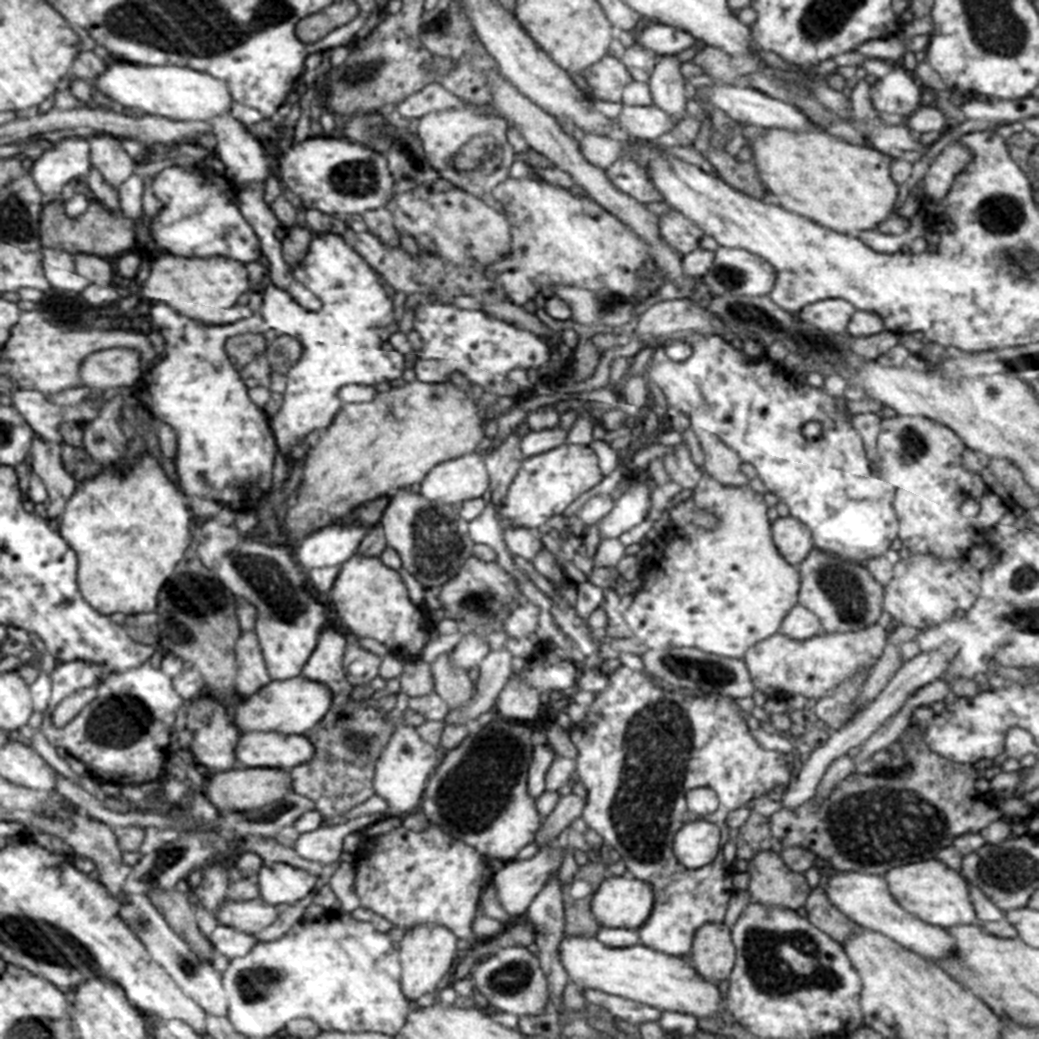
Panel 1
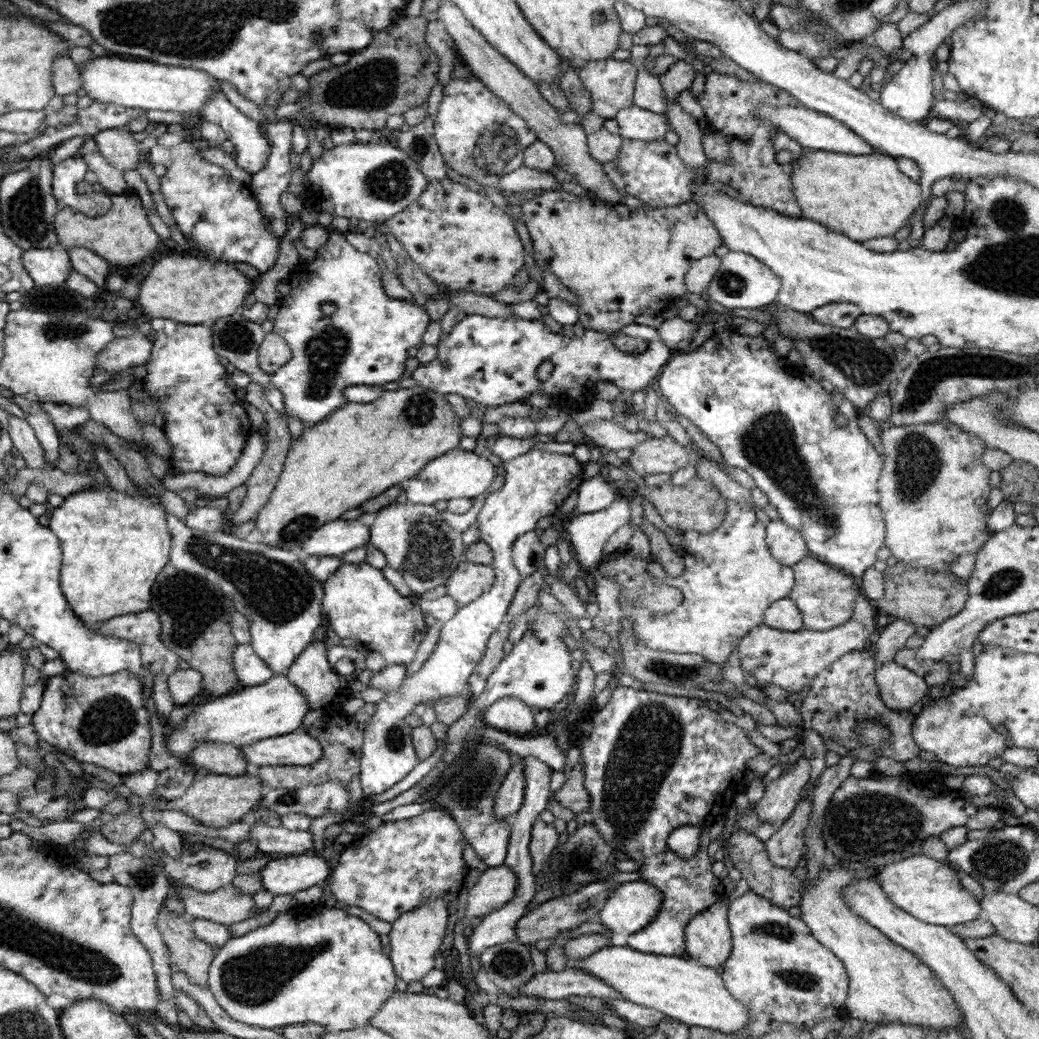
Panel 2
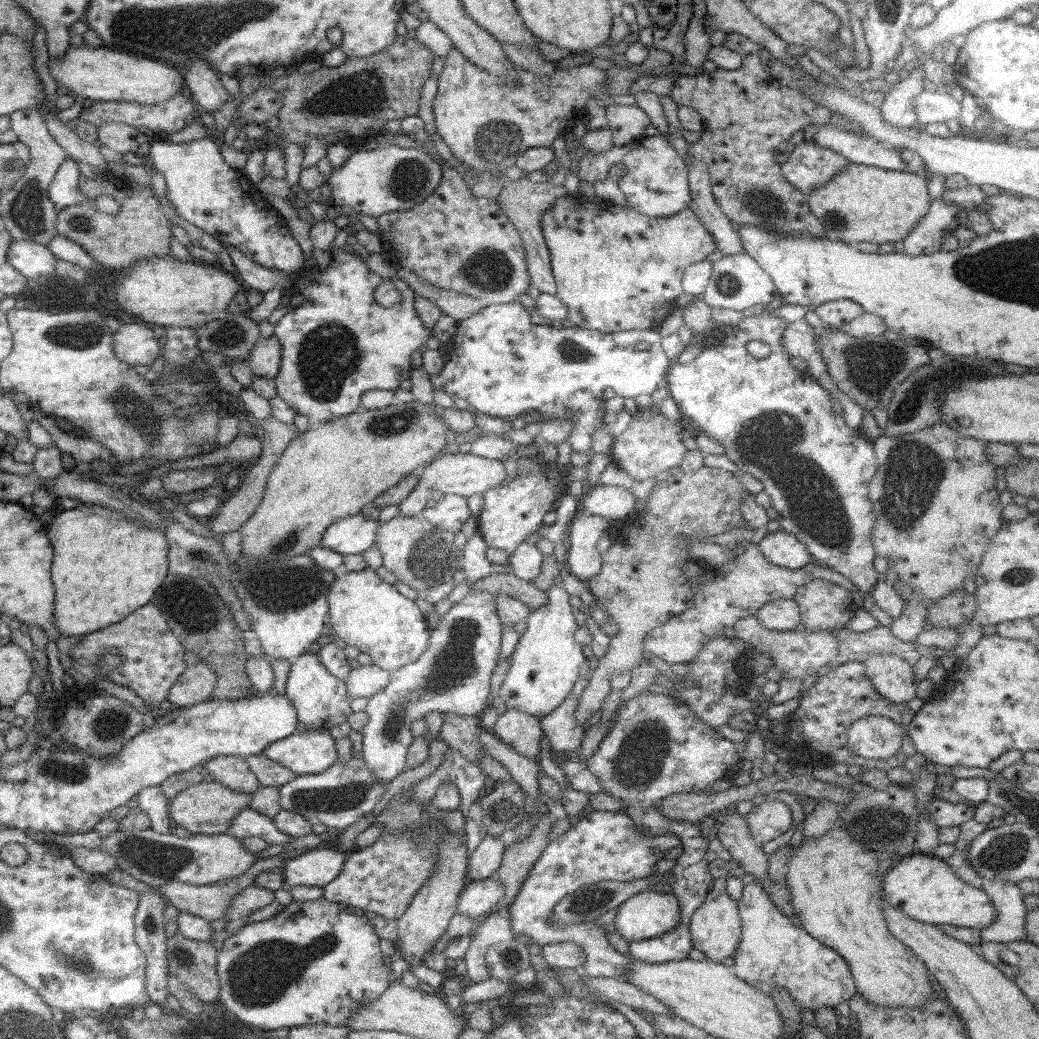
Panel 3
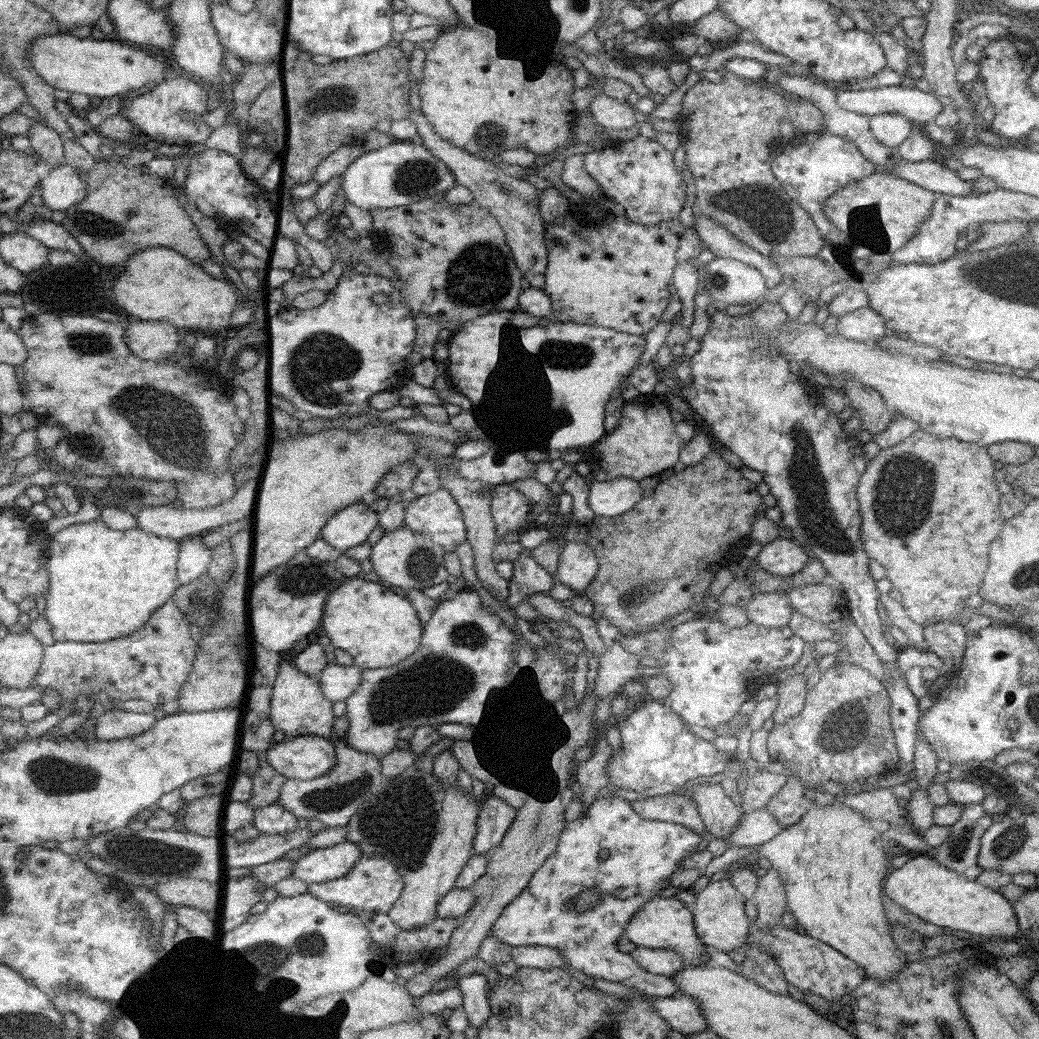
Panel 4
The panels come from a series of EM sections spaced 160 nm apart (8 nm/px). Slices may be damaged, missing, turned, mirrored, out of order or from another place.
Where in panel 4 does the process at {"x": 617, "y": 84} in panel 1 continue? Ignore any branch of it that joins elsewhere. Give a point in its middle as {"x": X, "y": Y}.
{"x": 484, "y": 94}

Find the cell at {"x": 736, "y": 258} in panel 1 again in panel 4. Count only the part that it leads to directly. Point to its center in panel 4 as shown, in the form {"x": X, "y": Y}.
{"x": 732, "y": 283}

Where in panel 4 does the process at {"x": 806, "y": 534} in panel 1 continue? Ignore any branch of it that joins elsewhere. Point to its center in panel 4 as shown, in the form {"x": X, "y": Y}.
{"x": 782, "y": 557}

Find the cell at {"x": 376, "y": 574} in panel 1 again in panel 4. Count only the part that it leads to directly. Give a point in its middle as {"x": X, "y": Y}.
{"x": 381, "y": 630}

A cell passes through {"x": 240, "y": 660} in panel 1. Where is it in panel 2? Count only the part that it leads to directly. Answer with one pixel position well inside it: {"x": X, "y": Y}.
{"x": 251, "y": 671}

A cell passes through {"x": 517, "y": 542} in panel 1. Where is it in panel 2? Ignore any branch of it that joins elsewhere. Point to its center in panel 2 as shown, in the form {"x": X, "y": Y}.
{"x": 529, "y": 554}

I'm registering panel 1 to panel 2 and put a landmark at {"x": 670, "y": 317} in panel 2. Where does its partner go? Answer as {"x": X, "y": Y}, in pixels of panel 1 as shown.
{"x": 659, "y": 314}

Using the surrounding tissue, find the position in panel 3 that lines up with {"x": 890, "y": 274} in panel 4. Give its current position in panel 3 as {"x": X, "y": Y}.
{"x": 892, "y": 274}

